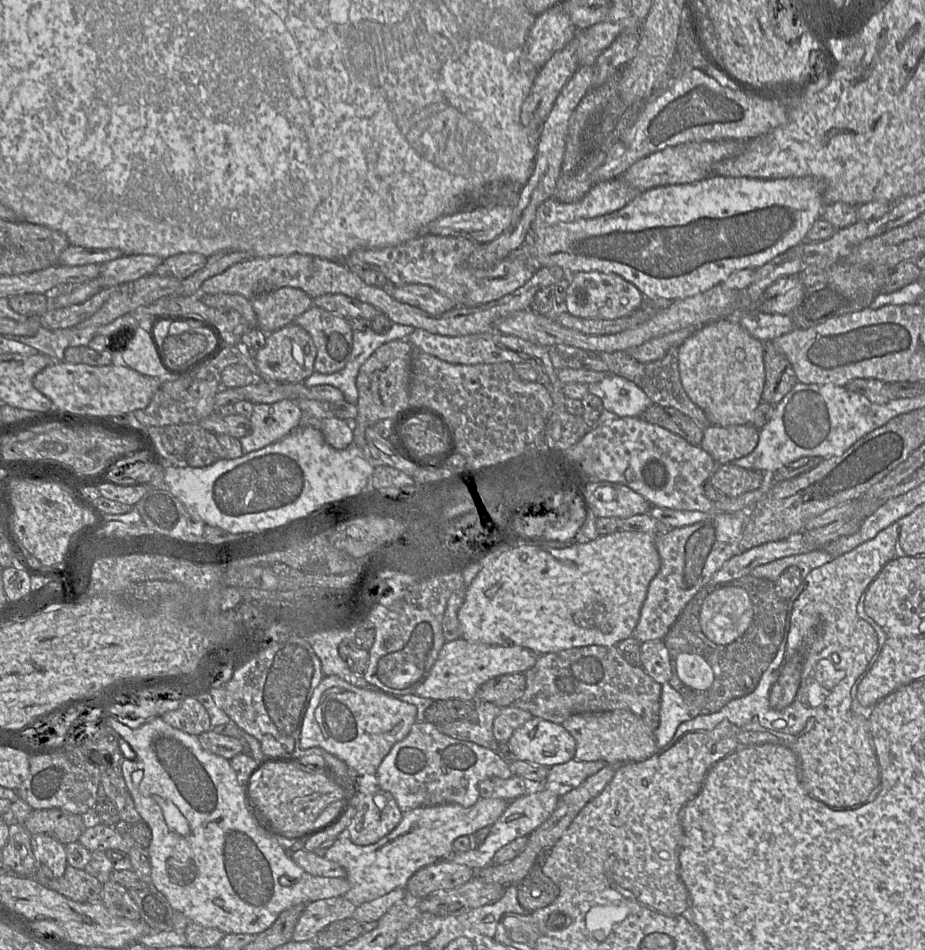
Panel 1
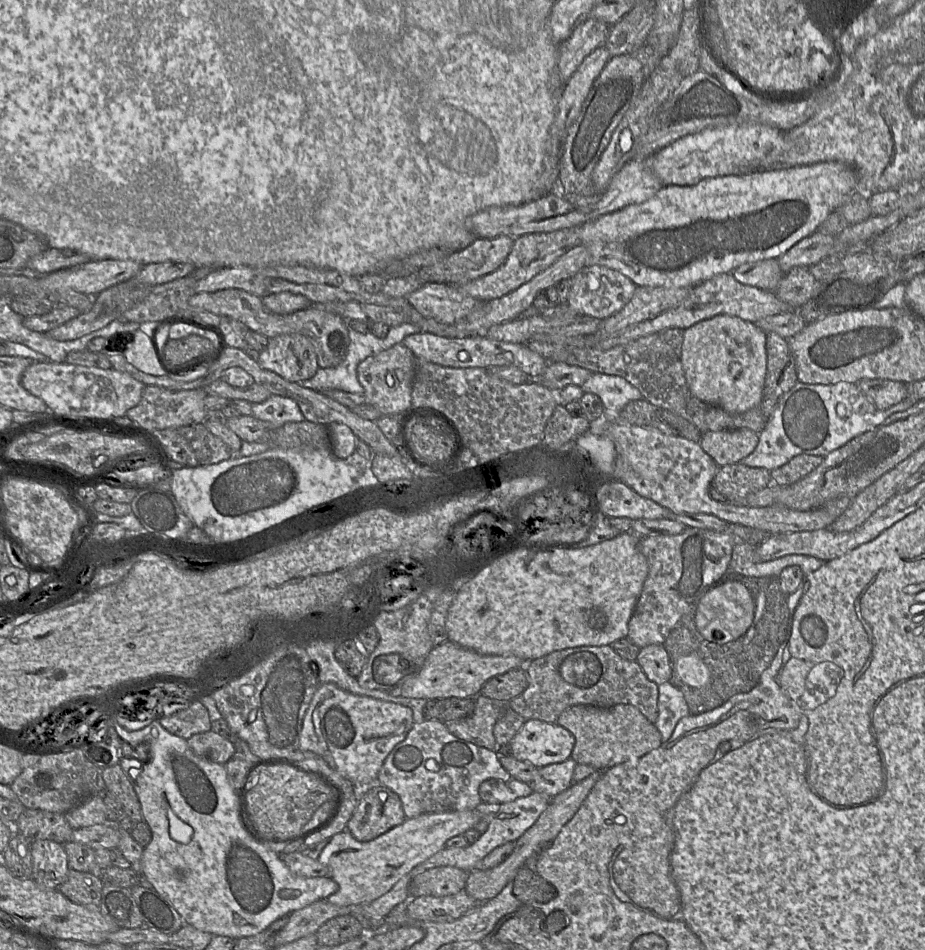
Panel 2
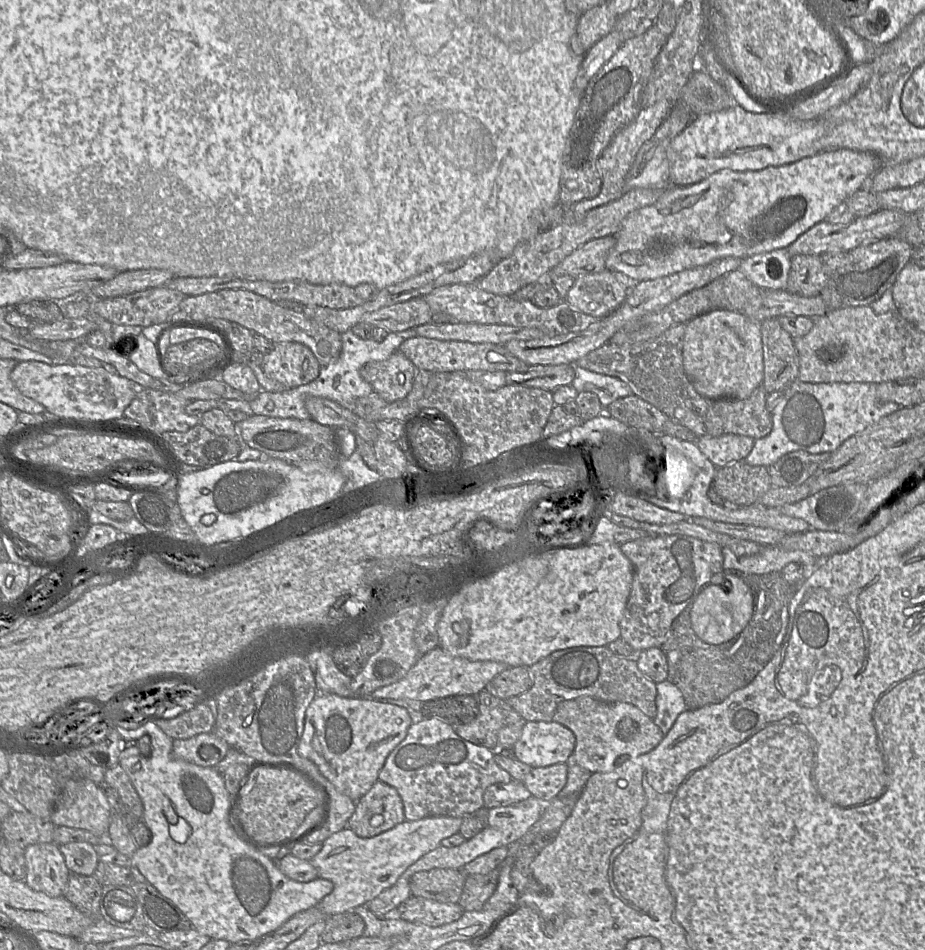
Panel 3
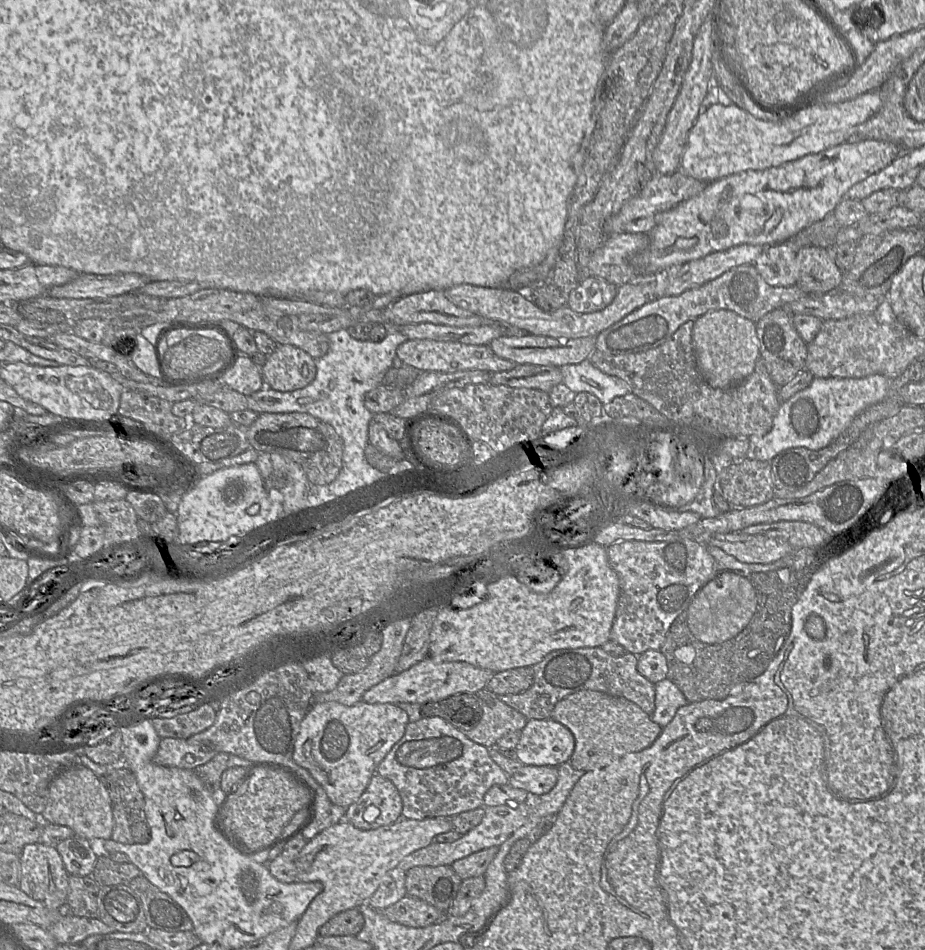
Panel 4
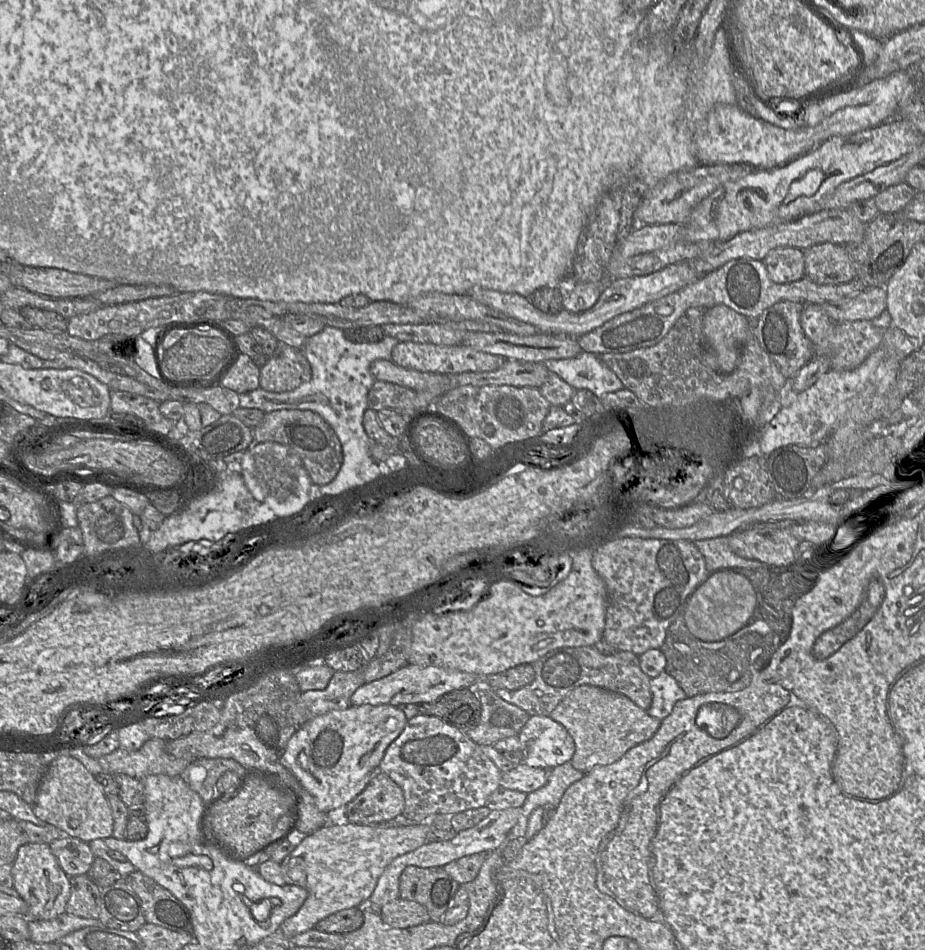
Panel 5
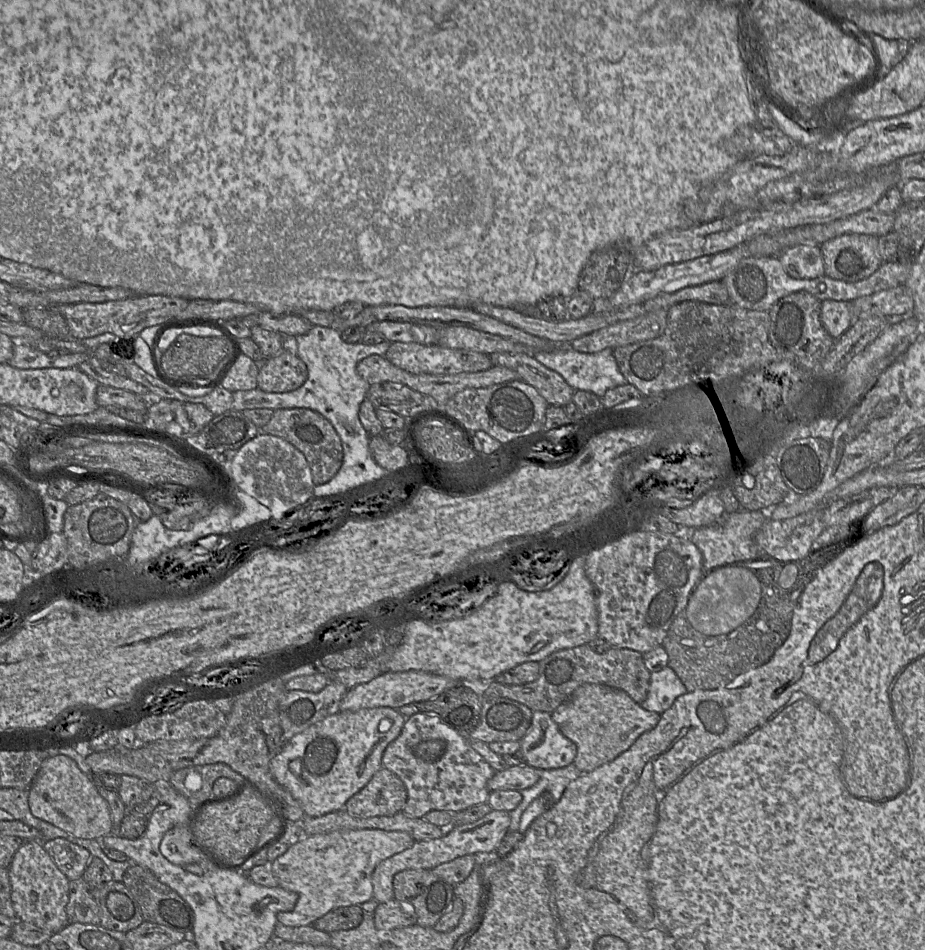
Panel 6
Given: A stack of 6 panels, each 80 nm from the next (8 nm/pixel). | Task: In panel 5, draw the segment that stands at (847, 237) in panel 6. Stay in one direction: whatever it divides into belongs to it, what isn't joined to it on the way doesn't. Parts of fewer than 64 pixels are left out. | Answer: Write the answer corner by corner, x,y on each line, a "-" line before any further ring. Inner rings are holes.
830,242
804,250
805,277
819,285
839,285
856,279
854,262
843,245

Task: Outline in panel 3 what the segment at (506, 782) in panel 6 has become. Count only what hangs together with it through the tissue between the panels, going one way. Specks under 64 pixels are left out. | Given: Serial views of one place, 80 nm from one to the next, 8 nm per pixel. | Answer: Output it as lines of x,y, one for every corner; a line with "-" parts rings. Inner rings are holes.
566,763
532,768
522,783
530,791
531,796
546,803
556,798
563,789
567,781
567,772

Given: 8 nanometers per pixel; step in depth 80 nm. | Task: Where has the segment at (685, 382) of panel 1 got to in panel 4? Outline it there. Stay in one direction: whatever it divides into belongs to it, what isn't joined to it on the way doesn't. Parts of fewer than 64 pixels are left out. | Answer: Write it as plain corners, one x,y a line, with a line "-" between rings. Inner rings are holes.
714,310
697,318
692,336
697,367
713,388
725,389
742,382
760,358
755,323
730,310

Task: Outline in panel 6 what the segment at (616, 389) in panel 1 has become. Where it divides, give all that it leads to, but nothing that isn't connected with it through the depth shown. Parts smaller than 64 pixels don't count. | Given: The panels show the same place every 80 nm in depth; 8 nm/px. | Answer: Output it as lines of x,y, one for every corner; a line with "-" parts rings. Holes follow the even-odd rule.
566,345
551,351
532,351
532,355
541,364
560,374
575,391
589,391
601,398
607,390
627,383
616,363
613,350
606,348
597,353
581,353

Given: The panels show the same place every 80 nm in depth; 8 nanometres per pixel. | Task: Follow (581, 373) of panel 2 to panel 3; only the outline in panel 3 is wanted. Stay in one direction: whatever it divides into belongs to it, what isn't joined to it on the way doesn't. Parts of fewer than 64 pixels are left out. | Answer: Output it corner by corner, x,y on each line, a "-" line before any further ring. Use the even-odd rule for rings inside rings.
536,365
529,366
526,372
506,372
506,385
520,385
553,392
561,386
571,385
574,376
574,365

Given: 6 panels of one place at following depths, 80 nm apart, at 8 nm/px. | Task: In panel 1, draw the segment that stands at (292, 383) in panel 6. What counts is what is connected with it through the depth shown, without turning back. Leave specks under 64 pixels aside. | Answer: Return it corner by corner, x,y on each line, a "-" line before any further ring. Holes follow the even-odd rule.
291,323
267,334
265,345
257,351
255,363
265,379
279,383
303,383
314,373
317,350
310,334

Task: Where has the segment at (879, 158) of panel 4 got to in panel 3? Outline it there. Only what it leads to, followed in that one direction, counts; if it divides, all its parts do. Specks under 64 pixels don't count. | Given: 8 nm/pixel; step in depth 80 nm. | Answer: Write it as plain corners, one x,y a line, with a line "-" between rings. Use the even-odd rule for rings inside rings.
841,148
759,171
722,170
686,187
670,185
654,204
633,211
623,220
615,234
615,245
606,258
606,269
642,282
728,257
745,259
786,249
801,234
826,221
829,214
856,191
863,190
865,181
883,165
883,159
875,153

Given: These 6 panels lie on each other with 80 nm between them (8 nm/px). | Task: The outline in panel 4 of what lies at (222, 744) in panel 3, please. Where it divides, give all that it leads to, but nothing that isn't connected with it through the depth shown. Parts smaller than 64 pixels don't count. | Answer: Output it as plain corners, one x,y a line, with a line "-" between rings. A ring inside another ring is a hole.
161,738
154,763
159,766
194,770
210,761
216,754
215,745
208,740

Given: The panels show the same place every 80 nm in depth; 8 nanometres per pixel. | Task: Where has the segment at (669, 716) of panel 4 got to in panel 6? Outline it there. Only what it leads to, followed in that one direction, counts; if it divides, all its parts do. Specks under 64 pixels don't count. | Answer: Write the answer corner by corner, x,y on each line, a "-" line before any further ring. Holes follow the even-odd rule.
667,665
660,671
651,673
647,697
640,706
662,715
686,692
685,685

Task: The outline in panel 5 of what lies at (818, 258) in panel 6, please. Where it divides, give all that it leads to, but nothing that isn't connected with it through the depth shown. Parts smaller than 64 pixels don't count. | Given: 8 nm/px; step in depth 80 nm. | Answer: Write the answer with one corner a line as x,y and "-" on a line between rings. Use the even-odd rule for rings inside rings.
795,247
771,250
762,260
770,279
778,284
799,281
805,277
804,251

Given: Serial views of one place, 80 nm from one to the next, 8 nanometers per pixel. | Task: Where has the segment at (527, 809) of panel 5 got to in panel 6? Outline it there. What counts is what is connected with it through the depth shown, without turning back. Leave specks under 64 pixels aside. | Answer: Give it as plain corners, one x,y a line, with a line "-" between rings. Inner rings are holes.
571,763
562,768
538,769
538,773
537,783
530,788
519,791
522,794
522,800
514,810
509,812
509,830
511,831
519,830
521,816
534,799
543,792
549,792
553,802
558,802
569,783
577,779
583,772
574,763

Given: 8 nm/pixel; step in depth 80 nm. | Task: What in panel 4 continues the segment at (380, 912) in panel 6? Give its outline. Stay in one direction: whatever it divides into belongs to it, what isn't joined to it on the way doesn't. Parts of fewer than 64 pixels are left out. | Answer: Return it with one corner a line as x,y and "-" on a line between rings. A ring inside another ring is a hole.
405,896
382,911
391,921
411,927
429,926
446,915
446,911
440,911
435,906
413,896

